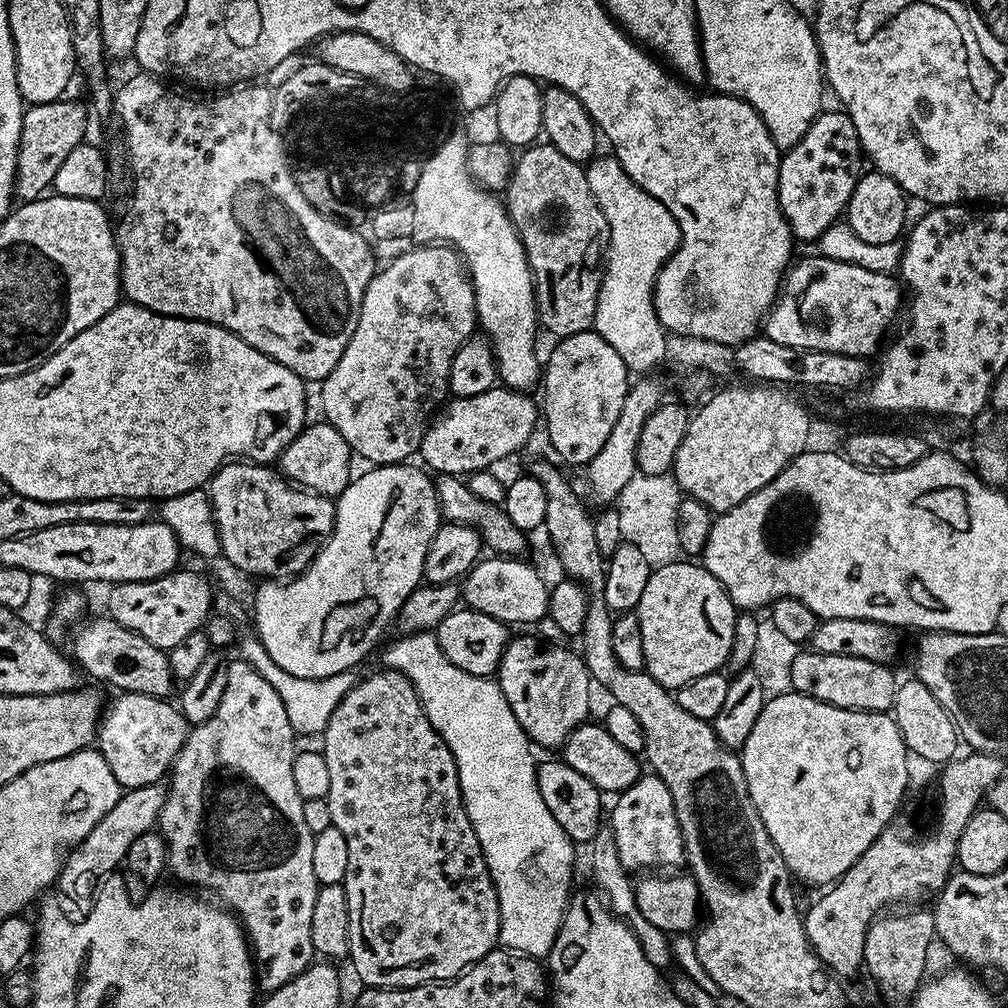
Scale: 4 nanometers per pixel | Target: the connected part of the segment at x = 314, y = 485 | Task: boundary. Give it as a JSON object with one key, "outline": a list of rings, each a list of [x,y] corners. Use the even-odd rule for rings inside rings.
{"outline":[[[309,423],[294,438],[294,442],[284,448],[278,457],[278,468],[293,485],[319,492],[321,496],[335,498],[344,492],[348,483],[354,479],[354,453],[346,438],[342,438],[342,434],[338,434],[332,424],[319,423]]]}

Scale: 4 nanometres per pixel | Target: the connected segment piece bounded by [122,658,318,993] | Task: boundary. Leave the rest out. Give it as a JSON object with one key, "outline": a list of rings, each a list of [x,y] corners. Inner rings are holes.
{"outline":[[[233,659],[228,666],[226,690],[222,694],[222,702],[218,702],[218,710],[214,710],[214,714],[210,718],[206,718],[206,722],[195,725],[189,731],[182,750],[177,754],[176,760],[172,764],[170,779],[166,784],[168,797],[164,799],[164,805],[160,810],[158,831],[153,830],[134,838],[134,843],[130,845],[130,850],[122,865],[122,875],[128,893],[133,898],[147,896],[153,888],[157,887],[156,871],[159,870],[160,863],[164,860],[165,844],[168,847],[168,868],[172,871],[173,878],[176,879],[173,881],[184,886],[191,886],[196,890],[209,888],[217,896],[213,897],[225,909],[238,914],[250,941],[251,951],[254,953],[254,967],[259,987],[265,993],[278,990],[278,986],[282,986],[298,974],[302,974],[302,970],[306,970],[313,964],[316,956],[314,942],[310,942],[310,918],[314,915],[314,898],[318,887],[314,878],[314,836],[312,831],[306,827],[306,821],[302,815],[302,806],[305,800],[298,794],[298,786],[294,786],[294,762],[292,760],[296,757],[298,745],[292,739],[294,739],[294,733],[290,726],[290,718],[286,718],[286,706],[282,706],[282,698],[278,698],[278,690],[274,690],[274,686],[270,686],[270,682],[266,682],[266,678],[262,678],[262,674],[258,674],[258,670],[254,670],[254,666],[250,666],[246,660]]]}

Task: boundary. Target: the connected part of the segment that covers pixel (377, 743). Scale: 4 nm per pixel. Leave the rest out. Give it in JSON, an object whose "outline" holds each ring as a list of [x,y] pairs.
{"outline":[[[383,671],[376,672],[365,680],[357,679],[352,689],[338,702],[322,733],[322,751],[330,773],[327,802],[330,806],[332,827],[342,830],[342,835],[346,837],[346,846],[350,849],[350,863],[346,866],[343,883],[346,906],[350,906],[350,950],[347,959],[352,960],[352,968],[361,980],[361,985],[369,988],[413,988],[419,984],[430,984],[434,980],[453,980],[497,947],[500,938],[500,903],[484,851],[478,842],[478,834],[474,834],[474,826],[460,793],[454,754],[450,754],[446,742],[440,737],[438,730],[434,730],[430,718],[426,718],[426,710],[410,678],[400,672]]]}

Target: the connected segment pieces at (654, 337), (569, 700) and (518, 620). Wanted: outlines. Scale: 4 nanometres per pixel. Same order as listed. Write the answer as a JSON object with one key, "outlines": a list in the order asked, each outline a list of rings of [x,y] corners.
{"outlines":[[[[607,155],[593,157],[585,167],[591,193],[607,218],[609,230],[594,330],[618,350],[618,358],[629,373],[648,374],[655,364],[666,360],[669,333],[656,313],[654,292],[662,266],[680,245],[681,230],[674,216],[626,174],[615,155]]],[[[531,635],[520,636],[517,640],[515,637],[505,648],[498,669],[498,683],[502,694],[506,694],[506,702],[510,702],[510,710],[514,710],[514,718],[518,718],[518,726],[522,726],[529,741],[536,746],[541,744],[544,748],[559,749],[572,729],[589,719],[594,681],[579,651],[571,652],[564,644],[549,644],[541,640],[539,635]]],[[[499,554],[489,555],[487,558],[481,558],[472,565],[471,570],[462,580],[462,600],[469,608],[482,614],[490,614],[490,618],[498,618],[503,624],[515,626],[515,624],[528,624],[535,626],[548,614],[548,593],[549,585],[544,585],[544,580],[524,561],[524,558],[509,558]]]]}

